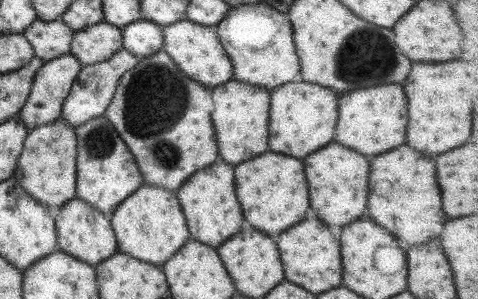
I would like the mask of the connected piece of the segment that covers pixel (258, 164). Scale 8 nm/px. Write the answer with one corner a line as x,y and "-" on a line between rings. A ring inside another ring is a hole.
267,151
267,153
261,153
259,157
253,157
249,161
235,165
233,171
235,171
235,193
237,193
237,201
241,205
240,208
243,209
245,221
249,221
257,231
273,237
273,241
277,241
277,235
281,231
285,231
291,225
295,225
297,221
301,221
305,211
309,209
307,183
305,183
305,175
303,175
303,163
299,159

